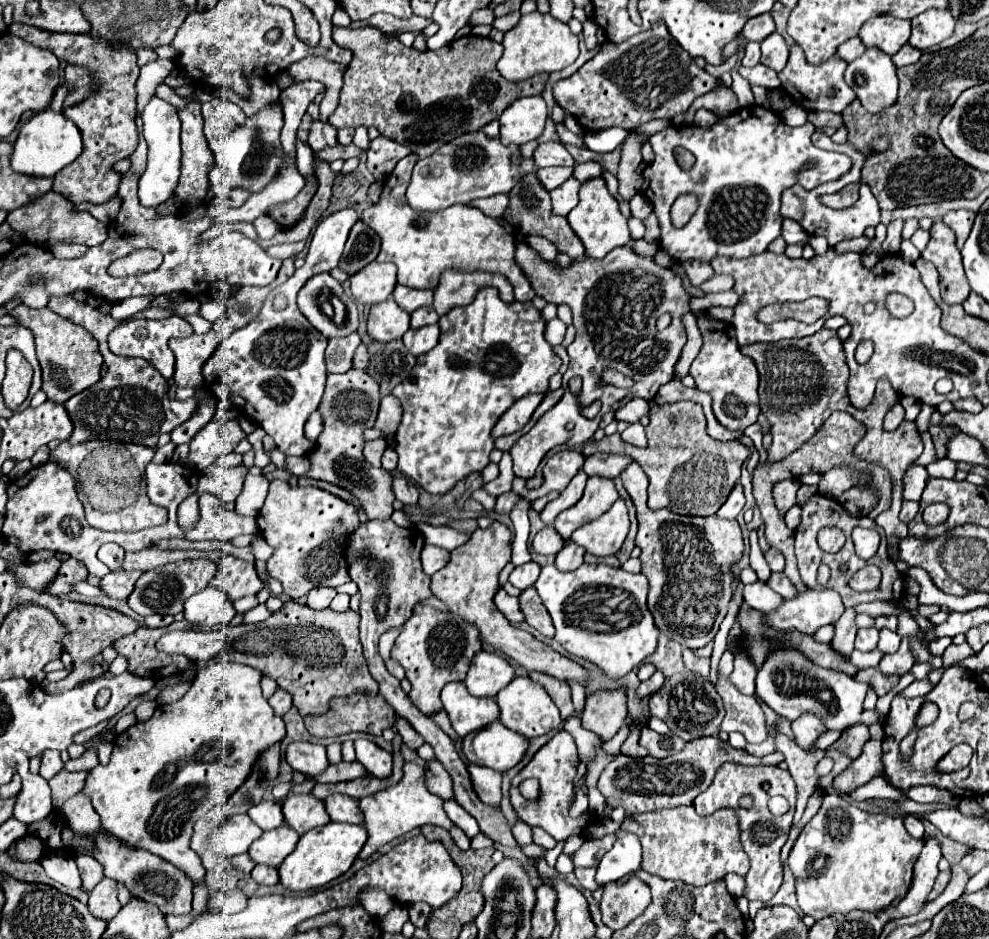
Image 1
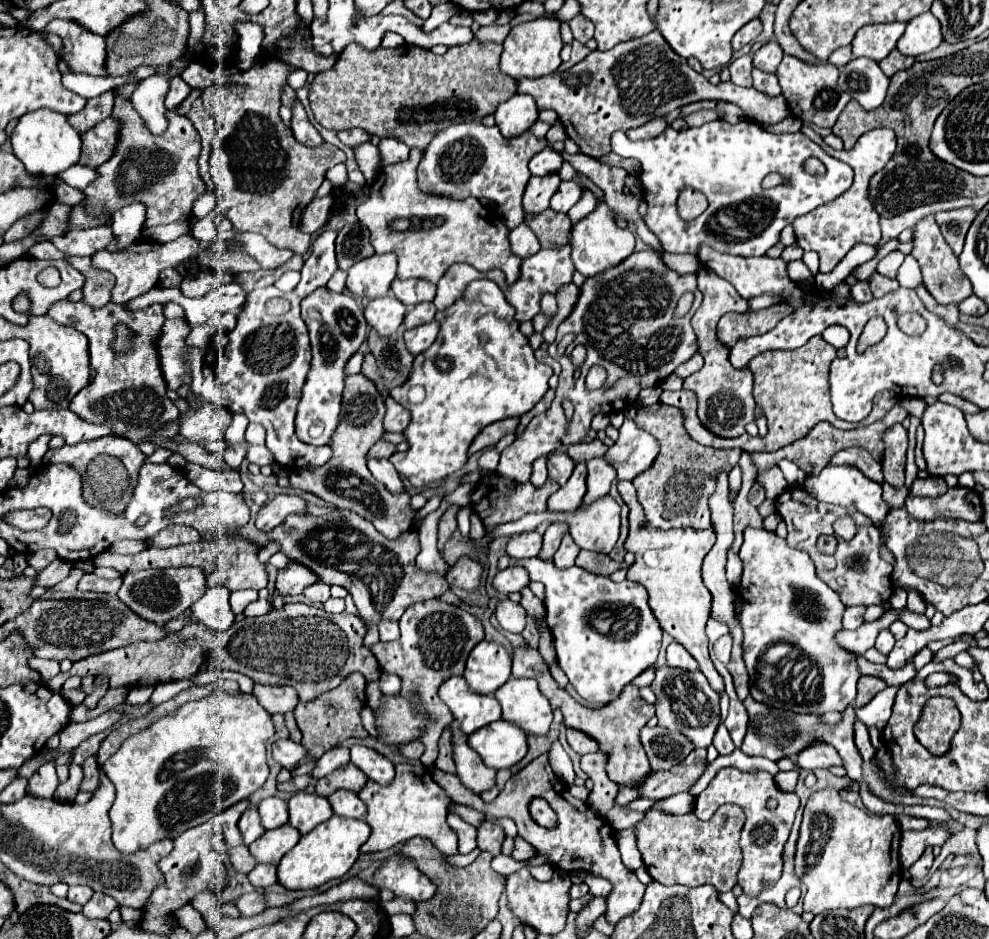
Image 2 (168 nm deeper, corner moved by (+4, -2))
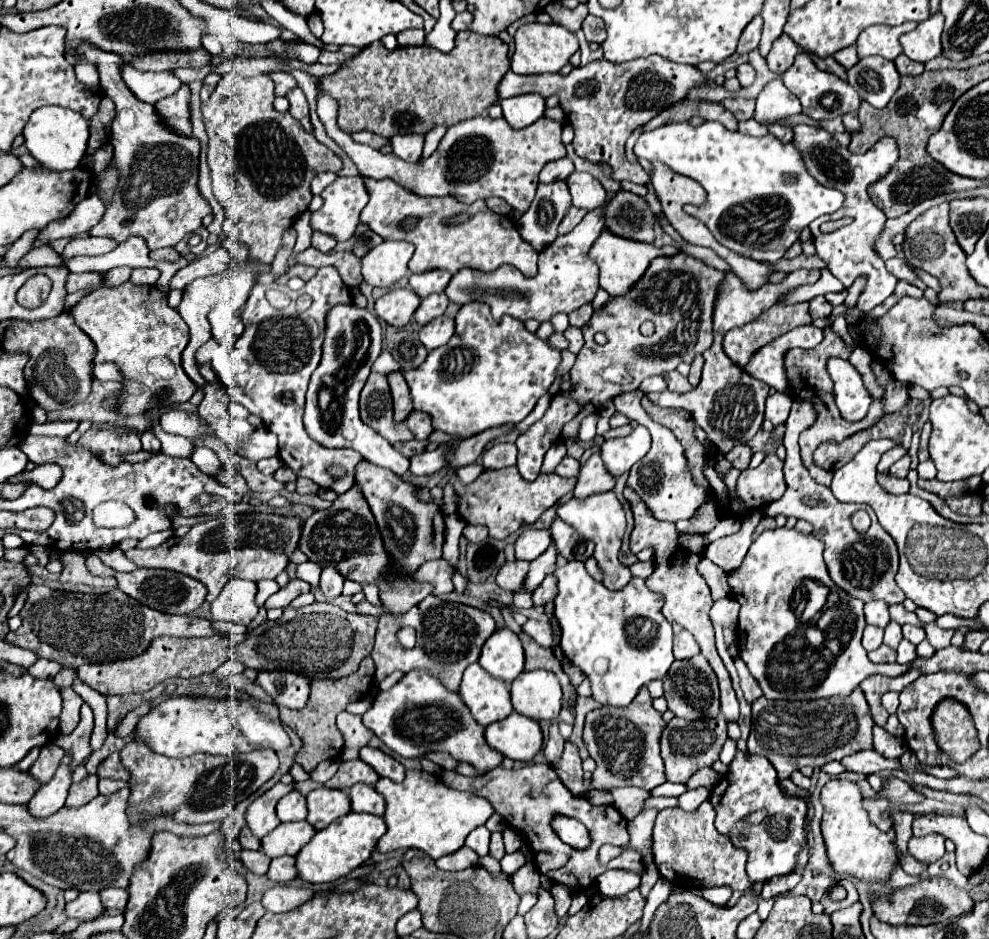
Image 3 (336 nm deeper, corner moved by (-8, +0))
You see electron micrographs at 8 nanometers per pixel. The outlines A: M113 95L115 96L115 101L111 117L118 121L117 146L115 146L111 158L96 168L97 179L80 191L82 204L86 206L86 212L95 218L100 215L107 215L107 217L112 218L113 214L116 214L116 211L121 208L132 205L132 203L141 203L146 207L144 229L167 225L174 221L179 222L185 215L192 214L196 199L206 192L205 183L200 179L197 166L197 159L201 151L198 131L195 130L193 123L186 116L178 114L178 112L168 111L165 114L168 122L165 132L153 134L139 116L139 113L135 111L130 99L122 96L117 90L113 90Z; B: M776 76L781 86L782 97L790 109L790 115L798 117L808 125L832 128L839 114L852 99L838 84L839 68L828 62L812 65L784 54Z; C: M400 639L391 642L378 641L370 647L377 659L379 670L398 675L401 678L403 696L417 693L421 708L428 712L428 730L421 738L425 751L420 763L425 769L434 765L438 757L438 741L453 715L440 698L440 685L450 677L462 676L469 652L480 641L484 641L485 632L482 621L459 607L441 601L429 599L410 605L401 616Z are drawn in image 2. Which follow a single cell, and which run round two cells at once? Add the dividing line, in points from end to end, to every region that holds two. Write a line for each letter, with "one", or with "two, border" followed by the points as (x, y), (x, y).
A: one
B: one
C: one

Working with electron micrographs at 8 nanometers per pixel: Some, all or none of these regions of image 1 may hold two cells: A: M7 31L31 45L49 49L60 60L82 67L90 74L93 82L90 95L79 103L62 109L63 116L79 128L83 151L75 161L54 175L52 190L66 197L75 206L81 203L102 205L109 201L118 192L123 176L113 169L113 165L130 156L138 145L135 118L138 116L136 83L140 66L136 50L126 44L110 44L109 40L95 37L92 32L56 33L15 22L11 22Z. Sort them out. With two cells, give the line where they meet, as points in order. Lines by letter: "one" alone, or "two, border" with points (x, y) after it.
A: one

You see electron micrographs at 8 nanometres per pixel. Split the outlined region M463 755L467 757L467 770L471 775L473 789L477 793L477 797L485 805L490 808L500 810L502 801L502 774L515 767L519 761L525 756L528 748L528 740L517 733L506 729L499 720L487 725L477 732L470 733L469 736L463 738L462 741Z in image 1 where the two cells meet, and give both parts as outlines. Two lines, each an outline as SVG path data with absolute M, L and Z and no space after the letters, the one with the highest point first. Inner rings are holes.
M496 720L464 737L462 747L468 764L480 765L503 774L525 756L528 740L506 729L505 725Z
M468 764L467 770L471 775L473 789L477 797L490 808L500 810L502 801L502 773L493 769L481 767L480 765Z

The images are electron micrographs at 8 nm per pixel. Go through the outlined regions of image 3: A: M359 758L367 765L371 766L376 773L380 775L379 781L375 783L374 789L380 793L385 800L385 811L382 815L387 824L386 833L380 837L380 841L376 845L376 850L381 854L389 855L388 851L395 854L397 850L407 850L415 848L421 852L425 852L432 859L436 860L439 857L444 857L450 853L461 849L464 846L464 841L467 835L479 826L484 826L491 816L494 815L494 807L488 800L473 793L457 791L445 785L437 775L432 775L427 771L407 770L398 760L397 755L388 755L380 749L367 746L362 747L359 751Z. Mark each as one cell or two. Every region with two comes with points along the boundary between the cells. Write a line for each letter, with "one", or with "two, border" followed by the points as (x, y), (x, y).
A: two, border (406, 771), (404, 778), (399, 782), (393, 781), (390, 778), (380, 778)

